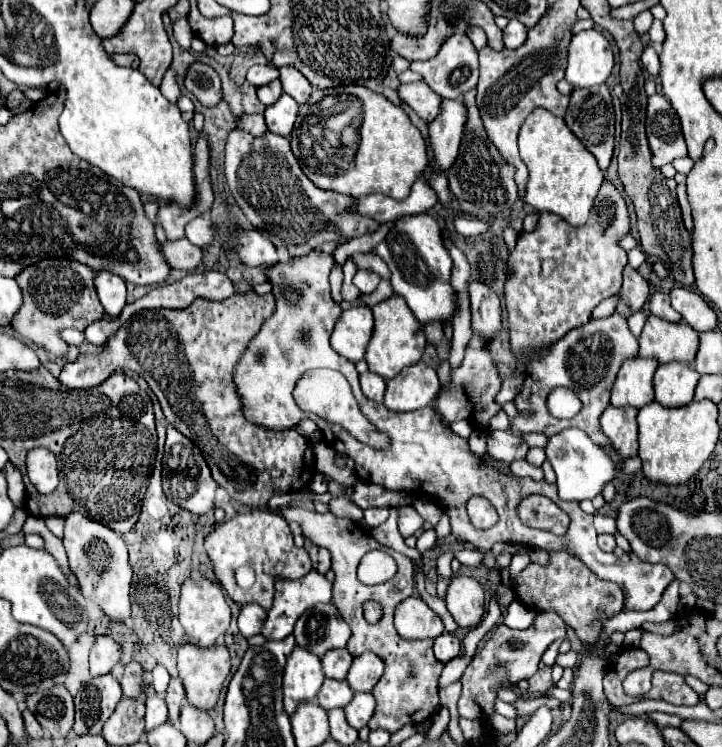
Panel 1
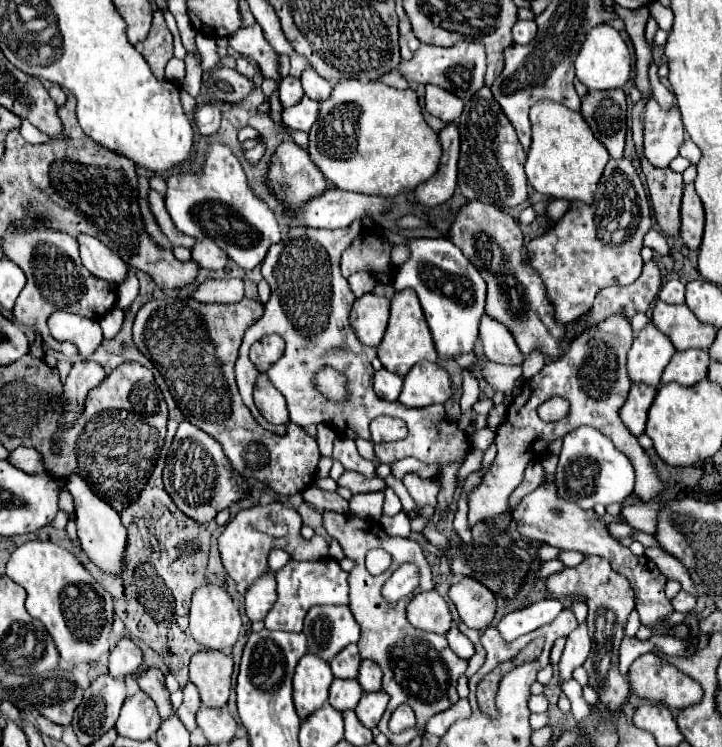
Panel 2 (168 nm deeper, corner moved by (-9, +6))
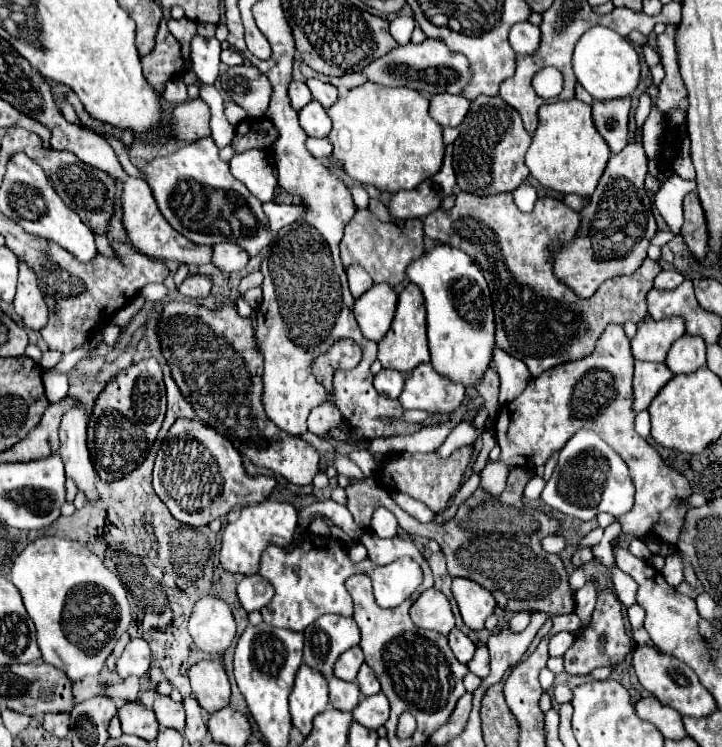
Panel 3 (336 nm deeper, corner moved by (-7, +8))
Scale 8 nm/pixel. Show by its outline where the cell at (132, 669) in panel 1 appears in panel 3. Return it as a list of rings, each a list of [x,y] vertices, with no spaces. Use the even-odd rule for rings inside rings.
[[[155,691],[155,703],[153,711],[157,715],[157,721],[161,727],[173,727],[177,731],[183,731],[185,727],[185,711],[181,703],[175,703],[169,695],[161,695]]]

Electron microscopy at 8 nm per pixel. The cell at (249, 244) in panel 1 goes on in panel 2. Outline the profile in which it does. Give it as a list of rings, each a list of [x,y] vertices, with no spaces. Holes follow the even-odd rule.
[[[221,143],[209,145],[209,149],[205,153],[205,161],[203,161],[199,171],[195,171],[195,173],[173,173],[167,177],[165,205],[167,205],[167,211],[169,211],[175,227],[181,233],[185,233],[193,239],[205,239],[205,237],[213,239],[217,245],[221,245],[221,249],[225,249],[229,253],[229,257],[241,269],[257,267],[265,259],[269,247],[273,243],[281,241],[281,231],[279,231],[279,223],[275,219],[275,213],[265,205],[265,201],[261,201],[251,191],[241,163],[231,153],[231,149],[227,145],[221,145]]]

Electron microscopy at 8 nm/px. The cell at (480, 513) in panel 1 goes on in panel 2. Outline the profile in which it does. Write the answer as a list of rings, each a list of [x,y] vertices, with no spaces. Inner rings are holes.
[[[613,315],[601,325],[593,327],[589,333],[583,333],[577,337],[567,353],[559,357],[553,363],[547,363],[541,373],[535,379],[525,381],[523,391],[519,397],[513,399],[513,403],[507,409],[505,423],[499,425],[495,445],[497,445],[497,457],[493,465],[483,475],[479,487],[469,497],[469,528],[479,521],[491,521],[508,510],[508,500],[511,491],[521,483],[523,471],[529,465],[529,461],[543,457],[547,453],[547,447],[555,439],[563,439],[571,429],[577,429],[581,425],[589,425],[599,429],[603,435],[607,435],[613,445],[629,457],[631,465],[635,467],[637,483],[635,483],[635,495],[647,503],[663,493],[665,485],[661,483],[649,455],[639,445],[637,437],[623,425],[619,417],[619,409],[627,401],[627,393],[633,385],[633,381],[627,375],[625,361],[629,345],[633,343],[633,329],[629,325],[627,317]],[[551,397],[563,397],[571,403],[569,415],[557,423],[545,423],[537,415],[537,407],[545,403]]]

